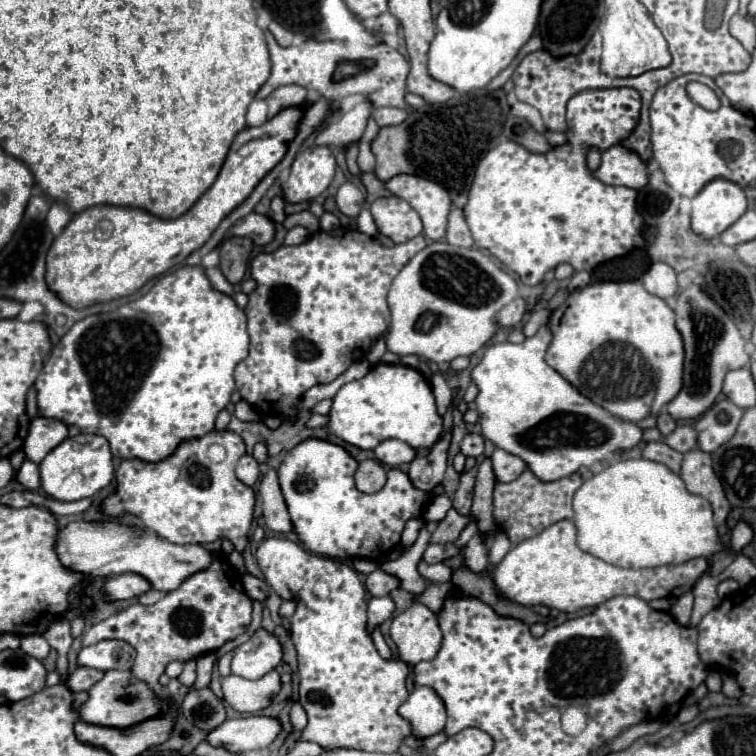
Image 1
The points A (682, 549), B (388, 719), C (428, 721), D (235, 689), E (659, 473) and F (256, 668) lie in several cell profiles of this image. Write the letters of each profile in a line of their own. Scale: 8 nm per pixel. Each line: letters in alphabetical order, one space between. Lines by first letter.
A E
B
C
D
F

